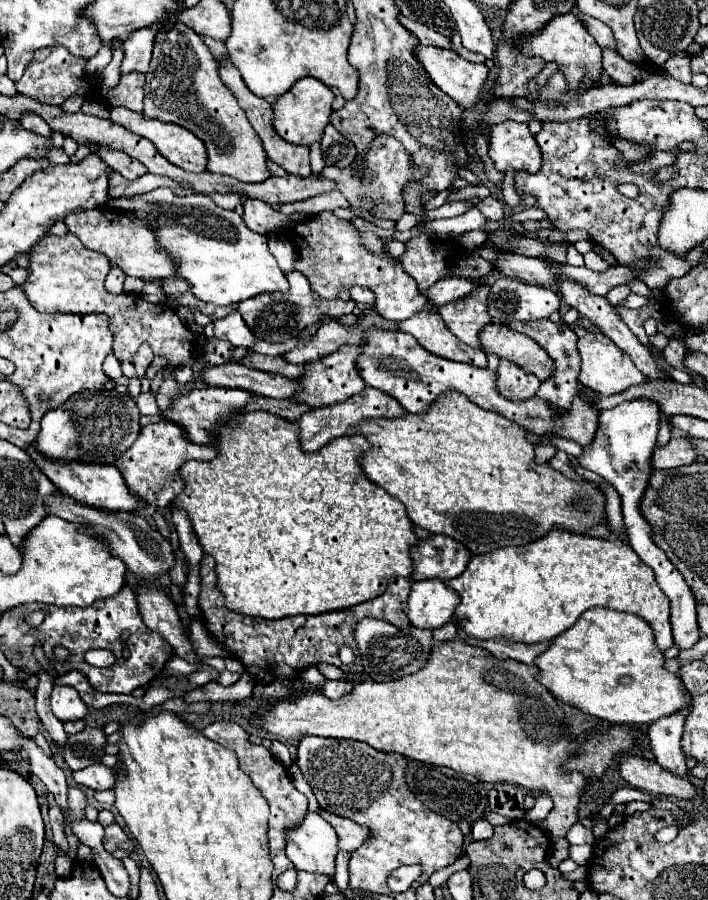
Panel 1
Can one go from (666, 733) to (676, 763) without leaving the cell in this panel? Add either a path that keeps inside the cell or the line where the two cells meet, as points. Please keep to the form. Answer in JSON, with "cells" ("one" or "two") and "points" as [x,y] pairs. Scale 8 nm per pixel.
{"cells":"one","points":[[670,747]]}

